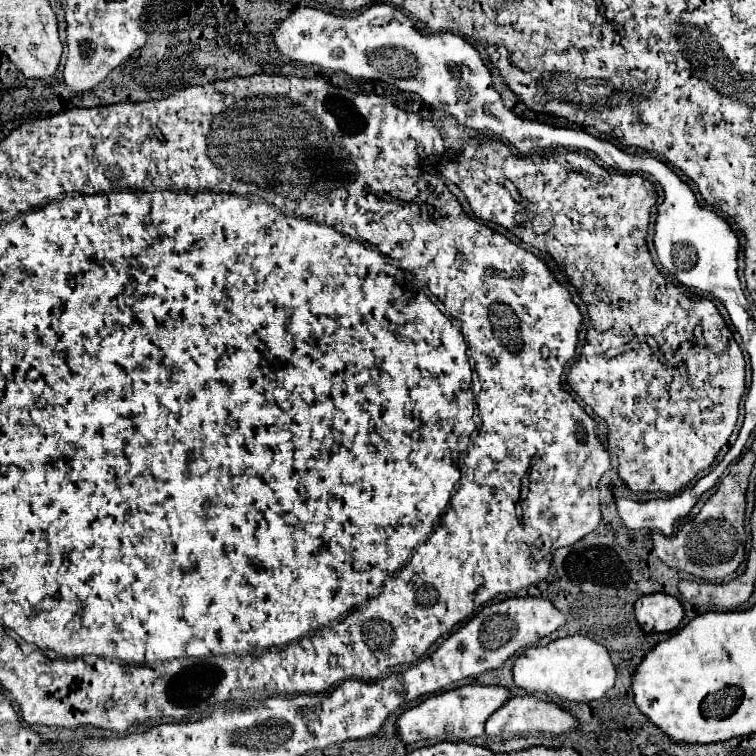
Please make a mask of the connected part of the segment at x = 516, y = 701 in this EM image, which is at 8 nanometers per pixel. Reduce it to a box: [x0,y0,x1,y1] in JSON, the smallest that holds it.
[485,697,577,737]

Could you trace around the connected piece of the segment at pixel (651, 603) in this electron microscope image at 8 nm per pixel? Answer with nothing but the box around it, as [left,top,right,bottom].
[633,593,683,633]

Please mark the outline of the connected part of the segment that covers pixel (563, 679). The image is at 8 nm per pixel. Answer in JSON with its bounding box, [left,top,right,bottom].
[513,635,615,703]

